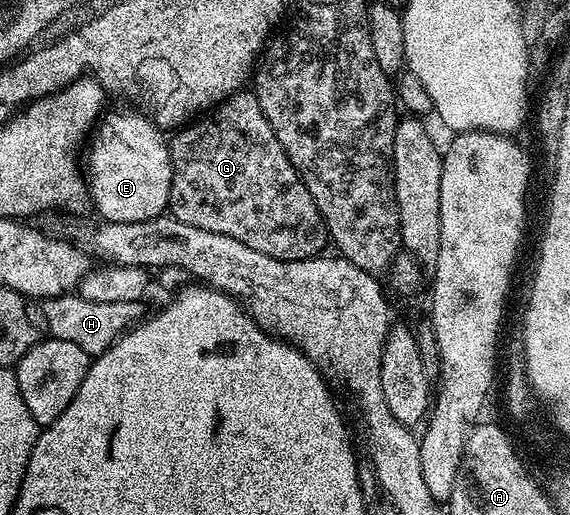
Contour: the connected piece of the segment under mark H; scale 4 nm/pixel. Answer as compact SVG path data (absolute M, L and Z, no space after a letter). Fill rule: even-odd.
M76 294L51 296L40 301L43 328L52 339L75 342L90 358L102 356L115 341L146 315L141 300L131 302L87 302ZM145 312L145 313L144 313ZM45 319L45 324L44 320ZM49 331L49 332L48 332Z

